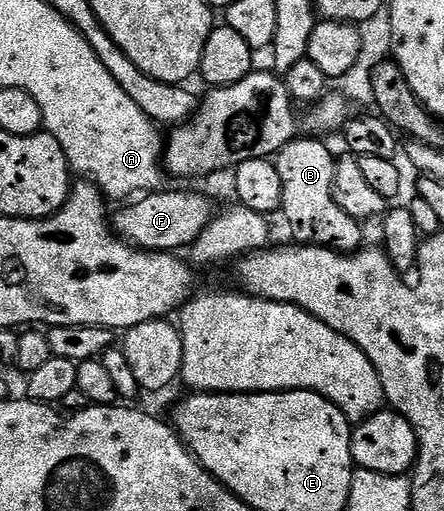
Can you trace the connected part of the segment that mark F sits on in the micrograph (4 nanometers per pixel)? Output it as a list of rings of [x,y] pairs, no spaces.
[[[180,189],[168,192],[149,192],[131,203],[125,204],[128,205],[125,209],[120,209],[117,213],[115,210],[110,221],[113,230],[129,245],[138,249],[146,249],[154,253],[187,250],[196,242],[198,235],[202,235],[202,231],[206,231],[206,227],[212,222],[214,216],[212,201],[200,193],[183,193]]]

